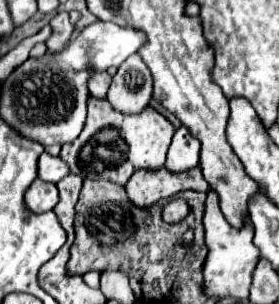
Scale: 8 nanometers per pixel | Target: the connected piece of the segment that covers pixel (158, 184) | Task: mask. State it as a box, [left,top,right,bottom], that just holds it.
[125,167,211,207]

